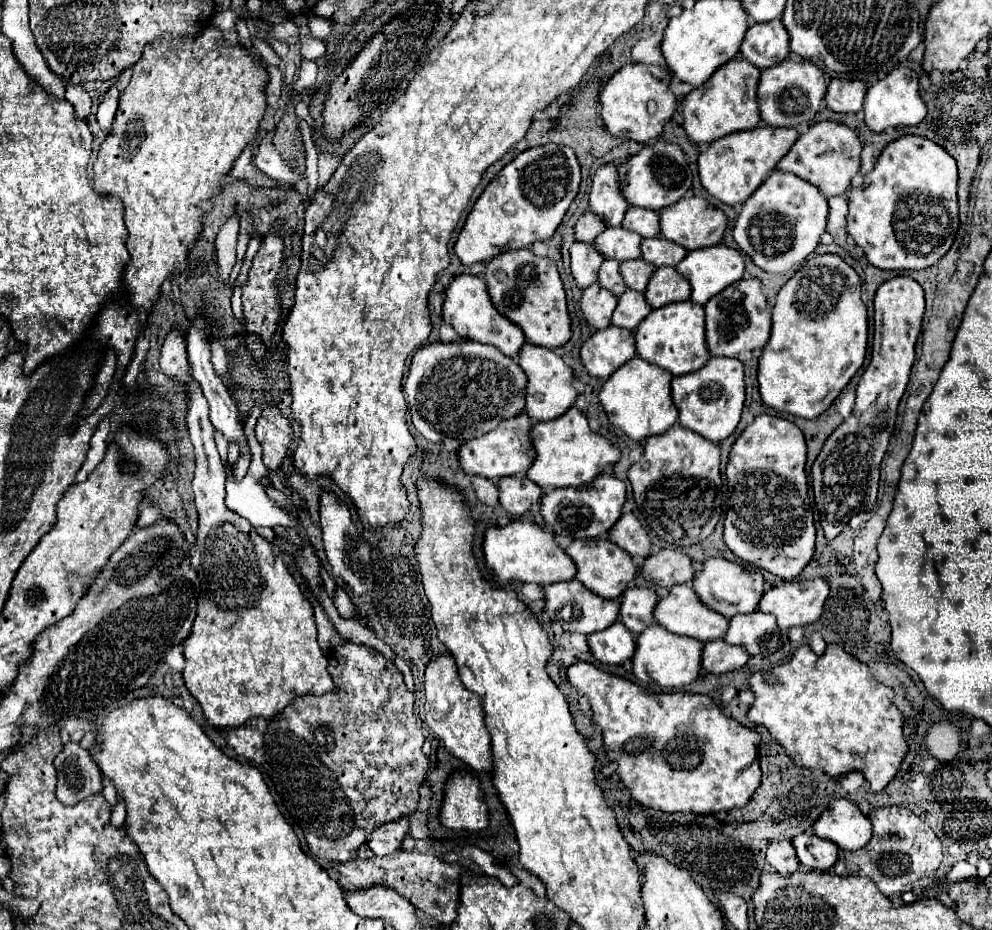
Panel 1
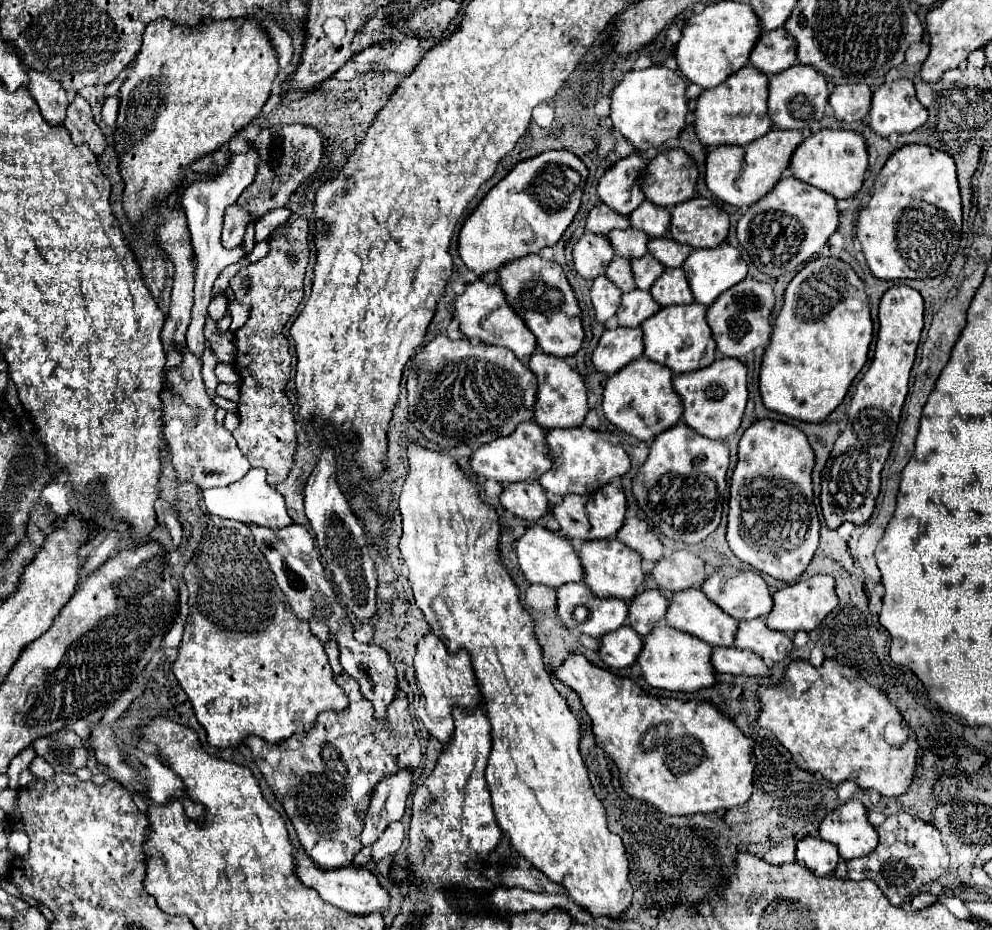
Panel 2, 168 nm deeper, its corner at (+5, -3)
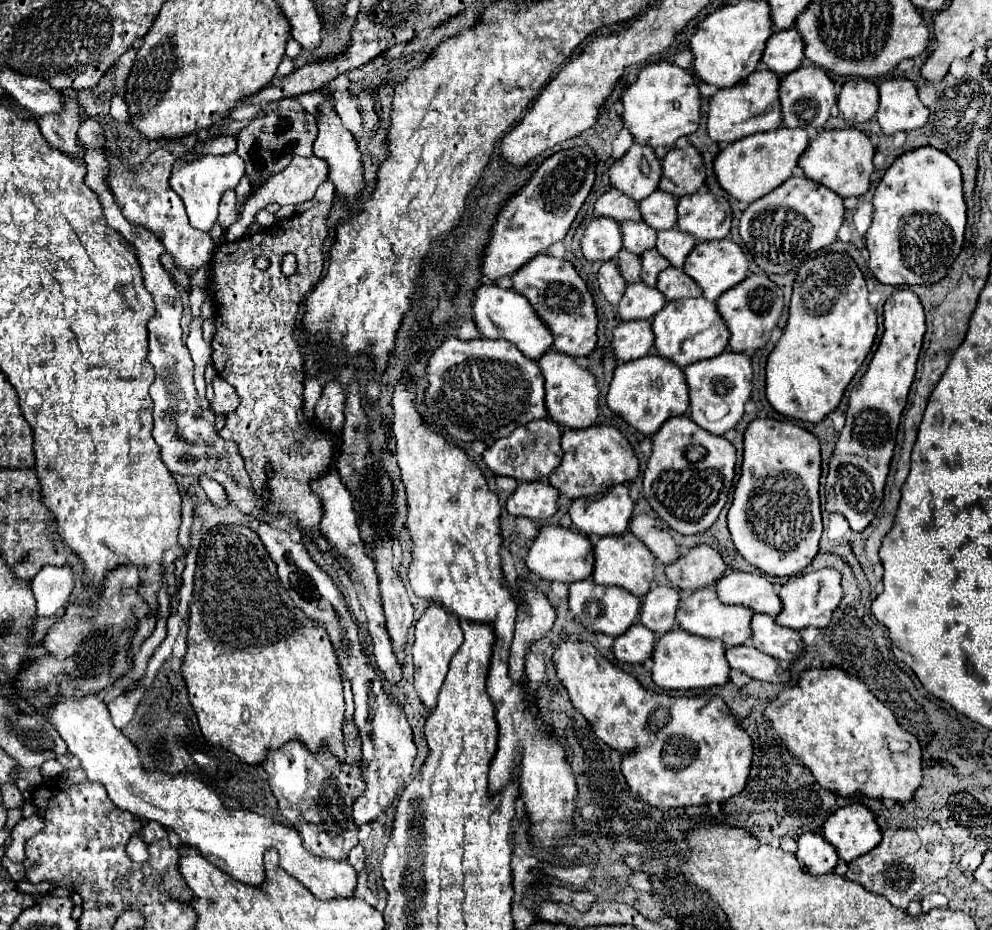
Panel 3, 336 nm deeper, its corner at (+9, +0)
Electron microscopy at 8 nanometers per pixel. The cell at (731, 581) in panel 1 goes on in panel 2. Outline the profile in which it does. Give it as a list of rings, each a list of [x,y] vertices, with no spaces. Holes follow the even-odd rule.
[[[720,567],[716,569],[714,575],[710,575],[706,579],[706,583],[702,585],[702,591],[728,615],[732,615],[734,619],[756,619],[756,617],[766,617],[772,609],[772,597],[770,597],[770,591],[768,591],[768,585],[766,581],[746,569],[734,569],[734,567]]]

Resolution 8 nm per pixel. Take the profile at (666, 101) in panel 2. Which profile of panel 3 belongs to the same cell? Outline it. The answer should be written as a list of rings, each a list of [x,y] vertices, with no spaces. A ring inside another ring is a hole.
[[[668,62],[644,66],[636,82],[622,92],[622,106],[622,122],[634,136],[634,142],[650,148],[674,146],[680,136],[696,132],[700,124],[700,92],[694,74]]]

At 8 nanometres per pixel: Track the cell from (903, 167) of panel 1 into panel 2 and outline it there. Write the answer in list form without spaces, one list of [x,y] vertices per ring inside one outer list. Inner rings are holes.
[[[906,145],[898,149],[882,167],[874,183],[876,191],[858,215],[858,241],[862,243],[862,251],[866,255],[870,271],[884,281],[894,279],[934,279],[946,273],[950,267],[960,235],[962,235],[962,203],[956,181],[956,165],[954,159],[926,145]]]

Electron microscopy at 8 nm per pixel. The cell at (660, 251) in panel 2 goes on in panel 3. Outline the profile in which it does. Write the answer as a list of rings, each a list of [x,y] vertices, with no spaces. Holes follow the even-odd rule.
[[[678,228],[672,230],[662,230],[658,232],[658,240],[656,240],[656,250],[676,268],[684,266],[684,258],[690,254],[690,250],[694,248],[696,240],[690,234],[680,232]]]

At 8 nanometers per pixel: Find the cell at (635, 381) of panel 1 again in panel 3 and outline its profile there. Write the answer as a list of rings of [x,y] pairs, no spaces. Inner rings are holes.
[[[648,354],[634,362],[618,364],[618,368],[614,370],[614,378],[610,382],[606,402],[608,408],[614,414],[622,416],[632,428],[652,436],[668,418],[684,414],[688,410],[688,386],[682,370],[676,364],[662,356]]]

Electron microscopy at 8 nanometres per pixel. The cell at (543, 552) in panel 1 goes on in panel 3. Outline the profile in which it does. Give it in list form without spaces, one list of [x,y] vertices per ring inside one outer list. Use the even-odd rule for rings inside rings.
[[[542,526],[538,536],[532,540],[528,554],[526,554],[526,566],[530,572],[538,574],[544,580],[550,582],[578,582],[578,580],[586,580],[592,574],[594,568],[594,554],[592,554],[592,544],[586,536],[570,530],[570,528],[562,528],[562,526]]]

